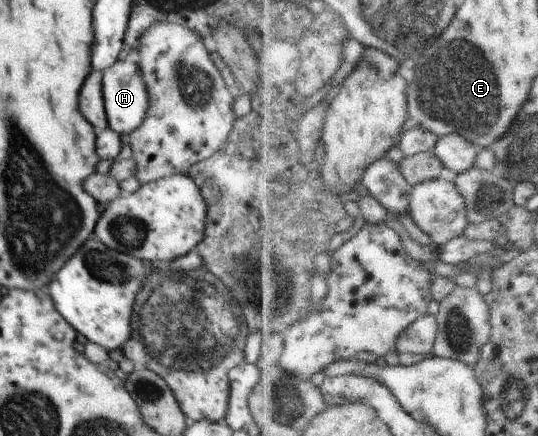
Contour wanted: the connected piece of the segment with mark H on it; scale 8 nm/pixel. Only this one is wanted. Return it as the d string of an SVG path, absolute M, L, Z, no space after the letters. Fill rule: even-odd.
M131 57L125 61L118 60L112 67L105 69L102 72L101 88L108 127L117 134L129 134L138 129L148 109L148 96L137 60Z

